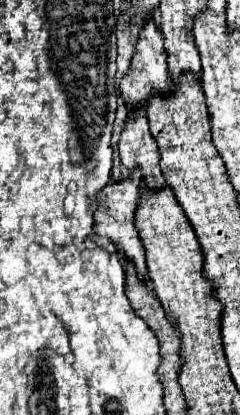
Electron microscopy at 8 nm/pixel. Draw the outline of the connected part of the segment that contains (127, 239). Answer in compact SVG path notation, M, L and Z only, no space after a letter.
M131 174L131 178L121 178L121 180L111 180L101 192L99 192L99 210L95 214L95 232L97 236L107 236L111 242L115 242L123 254L125 260L129 260L135 270L139 280L147 280L147 266L145 266L145 248L141 244L139 232L135 228L135 210L139 204L139 184L141 178L139 174Z

